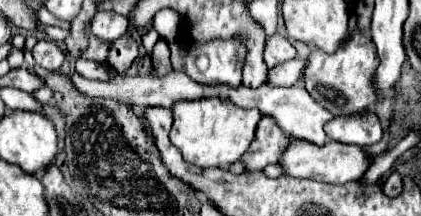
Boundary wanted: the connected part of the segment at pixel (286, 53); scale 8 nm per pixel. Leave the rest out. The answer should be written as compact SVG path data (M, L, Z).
M274 34L268 42L266 42L266 50L264 50L264 62L268 64L268 68L280 64L280 62L286 62L286 60L292 60L296 56L296 50L294 46L290 44L288 38L280 36L280 34Z

